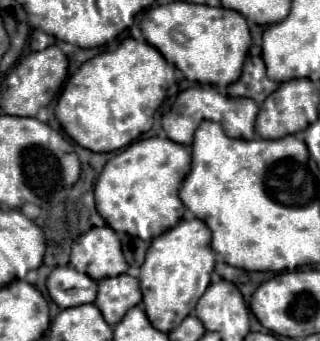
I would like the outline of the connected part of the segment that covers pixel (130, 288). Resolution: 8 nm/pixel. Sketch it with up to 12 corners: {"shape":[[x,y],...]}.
{"shape":[[120,274],[98,282],[94,304],[118,324],[140,304],[138,278]]}

